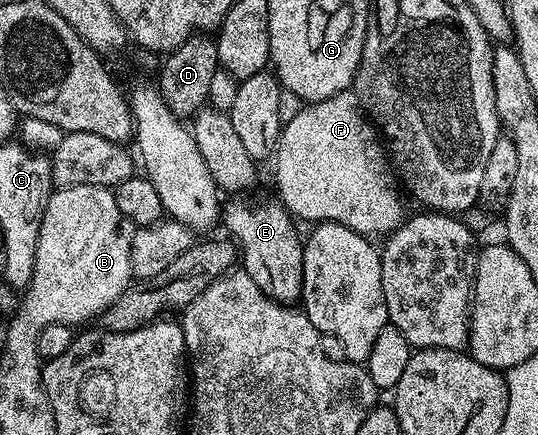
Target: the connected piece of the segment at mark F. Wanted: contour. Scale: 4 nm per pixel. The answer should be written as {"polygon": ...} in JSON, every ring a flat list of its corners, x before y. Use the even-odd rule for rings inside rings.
{"polygon":[[345,90,331,99,308,102,295,119,283,125,276,161,276,196,298,222,334,221,364,237,384,239,406,220,407,212,401,206,402,190,395,180,394,166,378,130,371,124,354,90]]}

